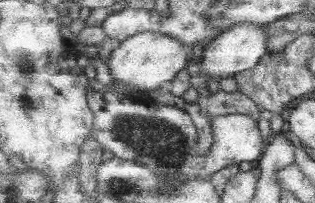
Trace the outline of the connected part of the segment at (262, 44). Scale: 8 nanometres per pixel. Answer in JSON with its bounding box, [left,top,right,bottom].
[201,23,269,80]

